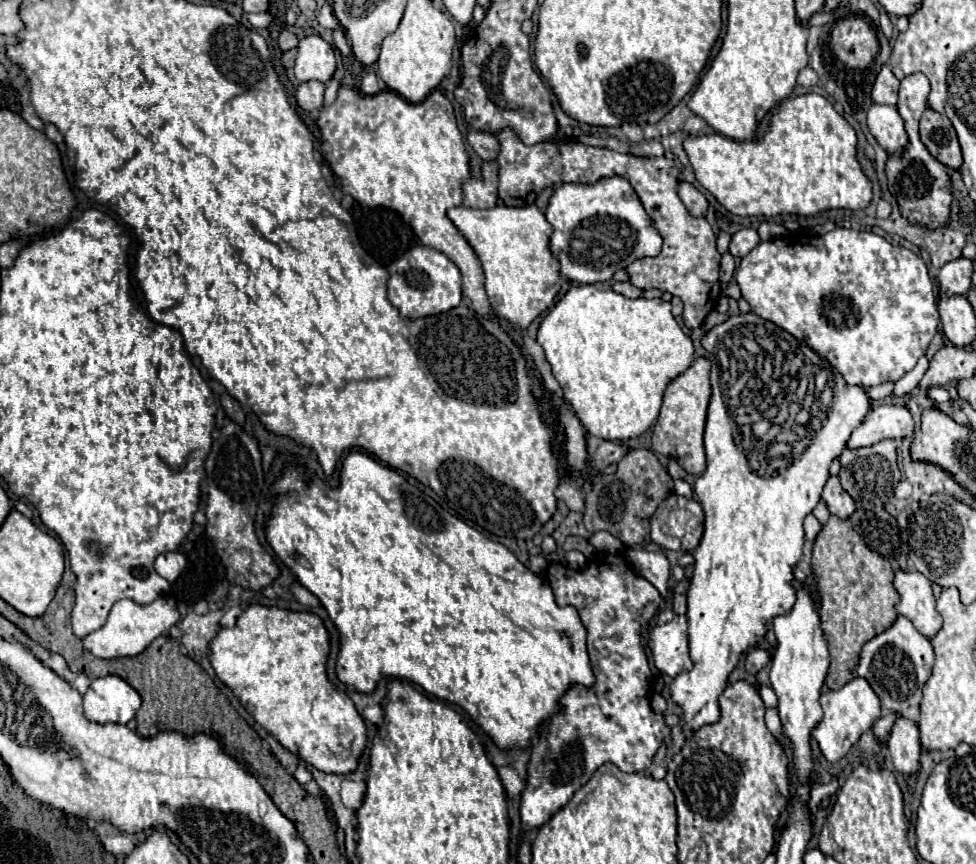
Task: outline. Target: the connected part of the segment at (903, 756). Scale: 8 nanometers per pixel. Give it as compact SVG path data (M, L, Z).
M898 715L896 723L888 735L886 747L892 755L894 767L902 775L912 775L920 769L920 739L918 727L912 719Z

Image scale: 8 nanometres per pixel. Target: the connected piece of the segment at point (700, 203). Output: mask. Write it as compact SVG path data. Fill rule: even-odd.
M680 181L678 193L680 193L682 203L688 207L688 213L690 213L690 215L706 217L706 213L708 213L708 201L706 201L706 197L704 197L696 187L692 187L690 183Z

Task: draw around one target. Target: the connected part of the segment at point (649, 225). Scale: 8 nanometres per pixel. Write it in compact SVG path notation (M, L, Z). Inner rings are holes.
M606 177L594 185L564 183L552 193L544 217L554 229L550 253L560 263L566 281L608 283L616 271L636 259L656 257L662 247L660 233L624 177Z

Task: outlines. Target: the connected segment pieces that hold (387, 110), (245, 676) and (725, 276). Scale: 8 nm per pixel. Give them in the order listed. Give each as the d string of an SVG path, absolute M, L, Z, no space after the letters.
M342 85L332 105L322 107L316 119L320 129L320 149L324 159L342 183L342 191L352 195L364 207L388 207L398 211L406 223L412 225L422 245L442 251L462 271L462 291L472 301L472 309L480 315L494 317L484 293L482 267L470 249L470 245L458 235L456 227L446 217L446 211L462 205L460 185L470 177L468 155L462 143L462 133L456 125L452 101L444 97L440 89L434 89L424 101L410 103L394 91L382 91L376 95L362 95L348 85Z
M250 605L236 619L234 627L220 627L208 645L208 659L216 677L232 689L242 707L260 723L284 749L294 753L306 765L322 773L350 773L366 747L366 725L354 703L344 691L338 691L326 677L326 657L330 651L328 631L322 619L306 611L288 611L280 607Z
M730 253L722 255L722 261L720 261L720 281L722 283L728 283L734 275L734 257Z

